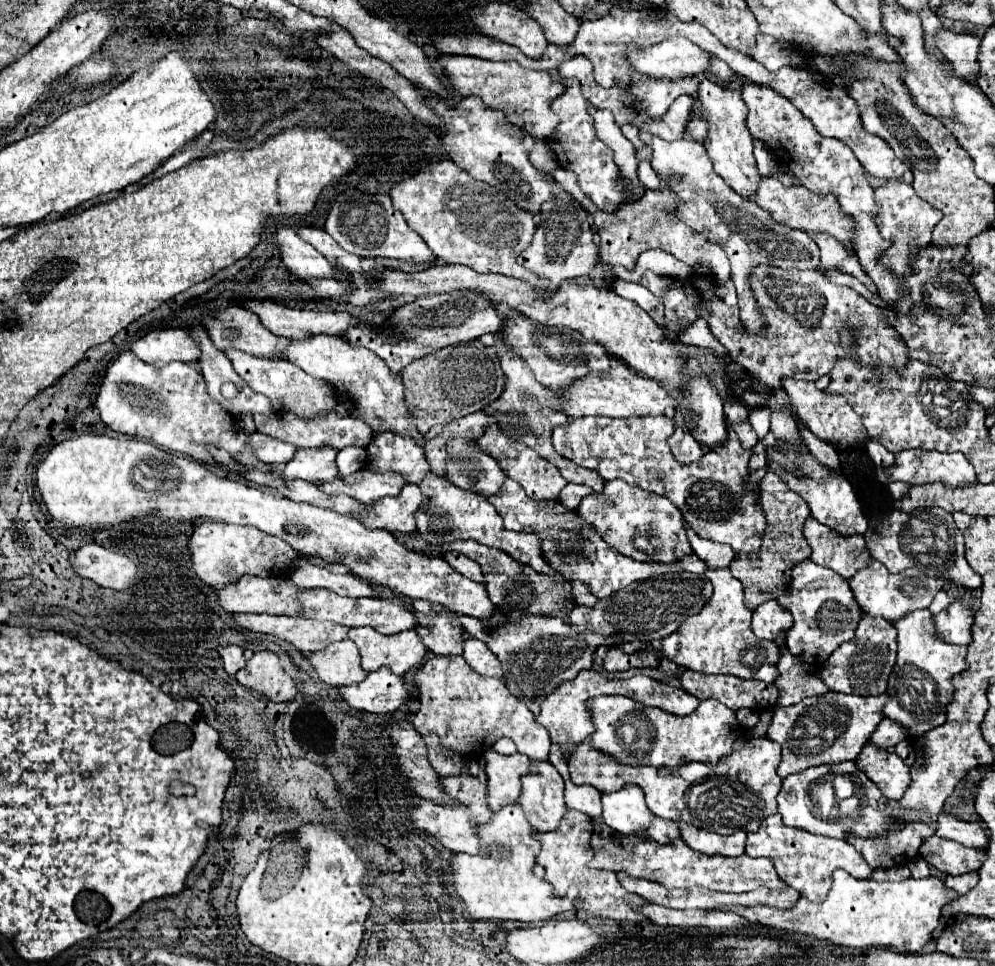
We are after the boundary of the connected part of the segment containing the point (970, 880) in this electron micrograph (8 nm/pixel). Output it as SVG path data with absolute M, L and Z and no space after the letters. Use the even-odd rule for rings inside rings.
M966 873L966 875L946 875L946 887L954 889L958 895L968 893L976 885L976 873Z

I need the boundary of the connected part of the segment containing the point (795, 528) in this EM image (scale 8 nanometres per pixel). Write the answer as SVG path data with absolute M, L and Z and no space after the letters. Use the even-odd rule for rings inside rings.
M768 471L766 477L762 479L760 501L762 501L760 507L762 507L762 511L766 515L766 523L768 523L766 533L762 537L760 553L736 557L730 563L732 575L744 585L746 607L752 611L760 603L780 597L780 593L784 593L784 589L788 589L788 577L790 577L792 565L798 565L800 561L810 557L810 545L806 543L806 539L802 535L802 525L804 525L806 517L810 515L806 501L802 501L802 497L798 493L790 491L788 485L772 471Z

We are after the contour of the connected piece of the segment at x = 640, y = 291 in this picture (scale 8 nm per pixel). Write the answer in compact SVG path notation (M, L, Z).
M616 279L614 281L614 289L620 297L624 299L632 299L636 301L658 325L664 323L664 305L658 297L654 297L646 287L638 285L638 283L630 283L630 281L622 281L622 279Z

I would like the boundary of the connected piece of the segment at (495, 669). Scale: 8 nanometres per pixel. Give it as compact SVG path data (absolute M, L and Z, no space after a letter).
M466 639L464 641L464 659L480 675L502 677L502 667L500 667L498 657L494 657L494 653L488 651L484 641Z

